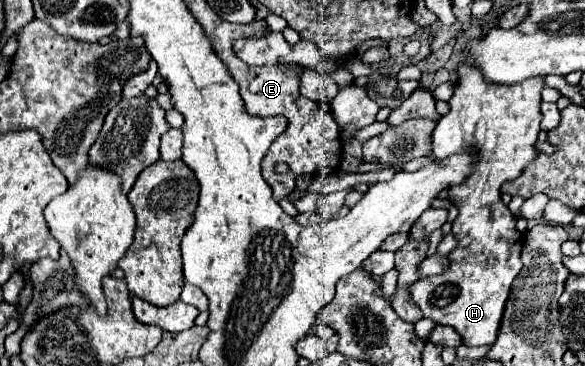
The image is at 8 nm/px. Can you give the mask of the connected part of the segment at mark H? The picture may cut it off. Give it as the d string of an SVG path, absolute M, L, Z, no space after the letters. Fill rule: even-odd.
M461 63L457 73L457 87L449 99L451 113L441 117L433 131L431 157L443 161L465 149L473 149L477 159L473 161L467 181L447 189L451 205L459 209L457 219L451 223L457 247L447 255L449 267L441 275L415 281L413 287L409 287L409 295L423 311L423 317L453 327L461 335L463 345L489 347L497 339L511 283L523 267L519 261L523 235L515 229L517 217L501 201L499 189L505 181L517 179L525 165L537 159L539 149L535 143L541 131L539 103L543 79L535 77L519 85L487 83L479 69L467 63Z

